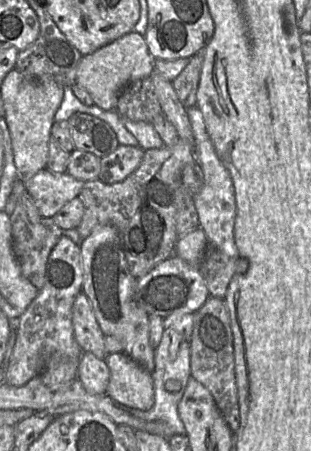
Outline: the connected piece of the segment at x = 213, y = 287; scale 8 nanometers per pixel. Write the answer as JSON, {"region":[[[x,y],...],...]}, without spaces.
{"region":[[[212,245],[207,248],[200,265],[209,295],[221,299],[224,299],[233,275],[245,273],[247,269],[247,259],[229,257]]]}

